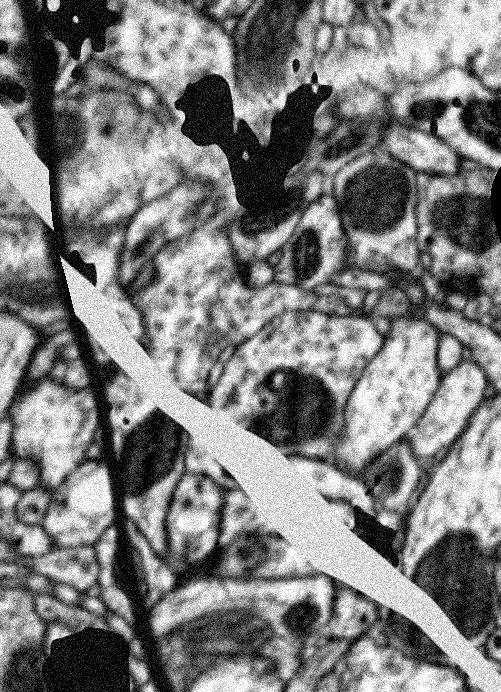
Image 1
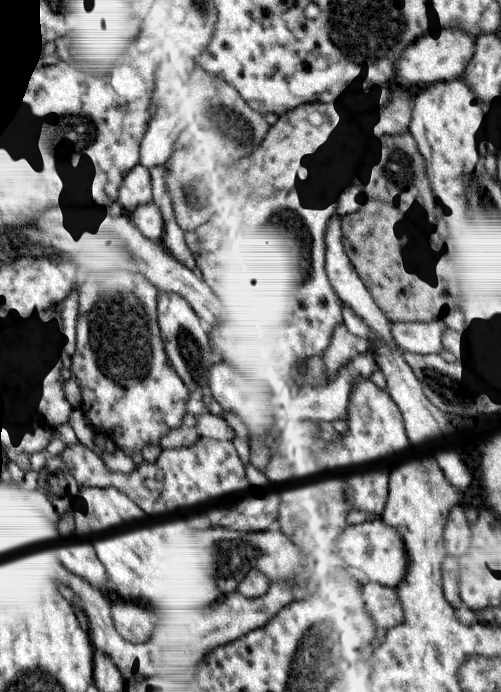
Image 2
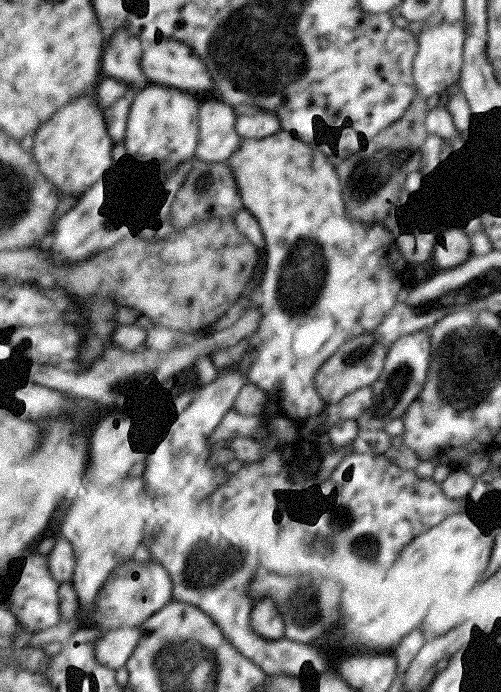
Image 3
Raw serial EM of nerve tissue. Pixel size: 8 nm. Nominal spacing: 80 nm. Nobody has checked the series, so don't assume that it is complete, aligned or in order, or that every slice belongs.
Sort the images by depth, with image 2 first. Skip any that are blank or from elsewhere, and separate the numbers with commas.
2, 3, 1

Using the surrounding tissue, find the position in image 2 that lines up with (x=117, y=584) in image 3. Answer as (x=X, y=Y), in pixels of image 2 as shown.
(x=400, y=543)

